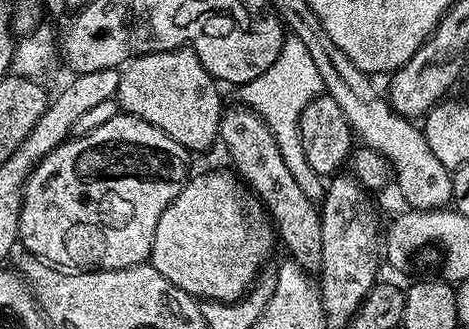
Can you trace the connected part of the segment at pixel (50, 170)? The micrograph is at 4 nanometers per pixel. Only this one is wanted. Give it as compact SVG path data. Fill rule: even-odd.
M118 115L107 119L103 127L95 127L95 131L84 133L82 137L73 137L65 141L51 155L44 157L32 171L25 184L25 190L21 192L21 214L19 215L19 245L26 253L40 257L41 260L49 262L66 271L88 271L90 269L126 269L132 265L144 265L149 261L149 253L153 249L155 239L155 227L159 227L159 215L167 211L167 207L183 191L183 187L189 182L191 170L189 170L190 154L175 139L171 139L159 127L147 123L138 117Z

